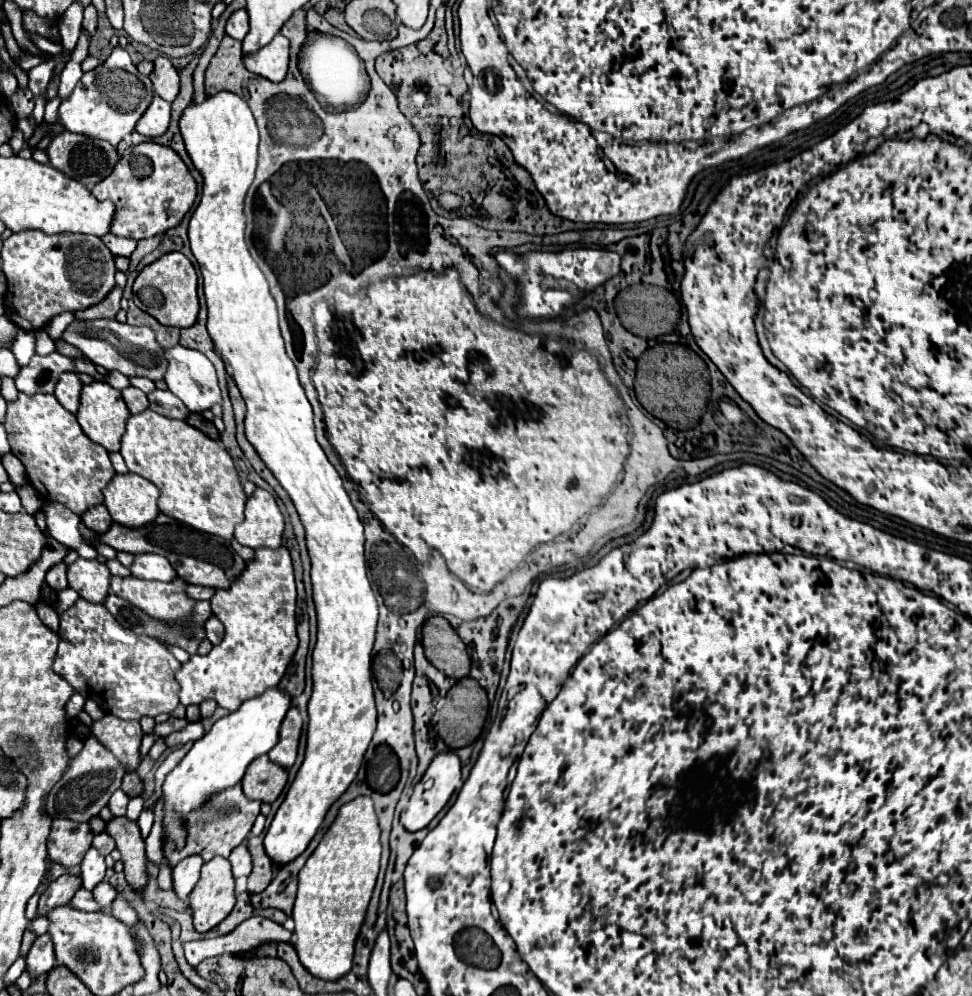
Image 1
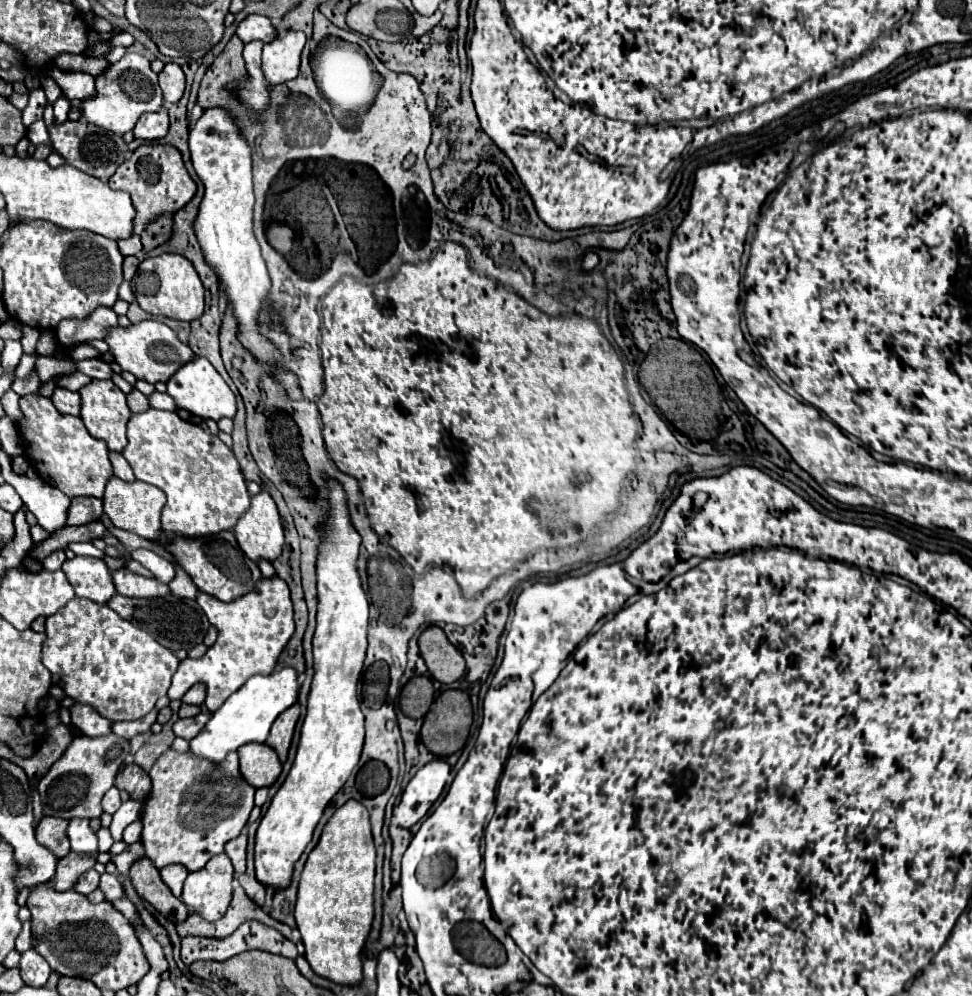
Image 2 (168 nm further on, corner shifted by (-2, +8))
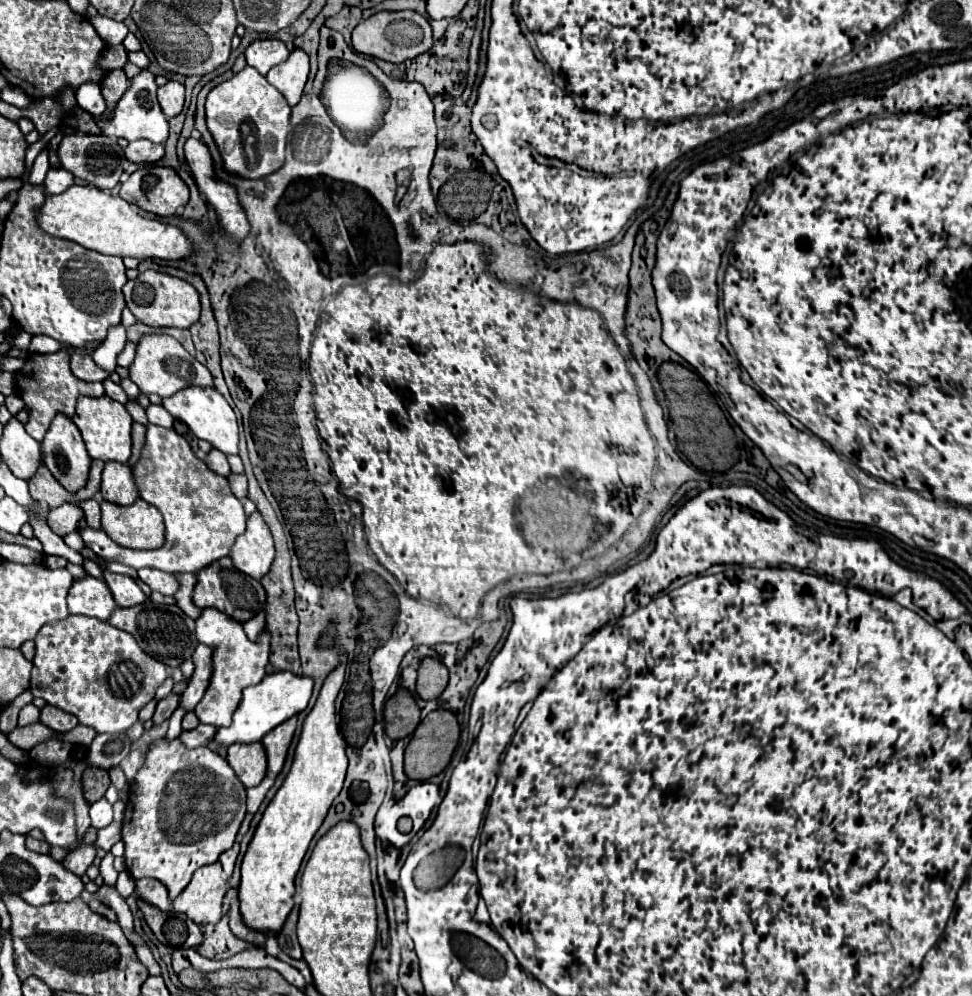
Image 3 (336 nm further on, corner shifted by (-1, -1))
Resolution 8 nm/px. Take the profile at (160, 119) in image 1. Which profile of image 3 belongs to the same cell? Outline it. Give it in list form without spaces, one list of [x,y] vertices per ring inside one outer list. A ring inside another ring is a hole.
[[[149,139],[133,141],[125,149],[125,157],[133,163],[153,163],[153,161],[159,161],[163,157],[163,153],[165,153],[165,147],[161,143],[149,141]]]

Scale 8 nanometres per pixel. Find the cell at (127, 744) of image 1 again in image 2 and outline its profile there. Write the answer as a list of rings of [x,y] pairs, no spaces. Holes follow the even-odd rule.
[[[74,704],[70,708],[70,718],[72,718],[72,724],[76,728],[80,728],[86,736],[102,736],[102,734],[110,734],[110,726],[112,722],[102,718],[92,706],[86,706],[86,704]]]

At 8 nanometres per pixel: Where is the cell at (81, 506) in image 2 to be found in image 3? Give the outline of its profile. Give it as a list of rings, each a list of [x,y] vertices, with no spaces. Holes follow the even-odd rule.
[[[65,503],[57,509],[51,509],[51,515],[49,515],[49,527],[59,535],[59,537],[65,537],[73,531],[79,529],[79,521],[85,517],[83,509],[75,503]]]

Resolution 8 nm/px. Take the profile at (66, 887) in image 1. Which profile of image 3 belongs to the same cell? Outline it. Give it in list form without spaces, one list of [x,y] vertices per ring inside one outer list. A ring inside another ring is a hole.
[[[81,845],[77,851],[71,851],[61,863],[67,871],[81,877],[81,875],[85,875],[85,871],[93,863],[93,859],[95,859],[95,845]]]

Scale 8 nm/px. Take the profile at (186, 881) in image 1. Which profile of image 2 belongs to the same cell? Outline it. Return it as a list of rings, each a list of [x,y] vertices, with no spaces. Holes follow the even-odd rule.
[[[170,864],[170,866],[166,866],[166,868],[160,870],[162,882],[170,888],[170,892],[172,892],[176,898],[180,898],[180,894],[182,894],[182,884],[184,884],[186,876],[188,876],[188,872],[186,872],[186,868],[180,866],[180,864]]]

